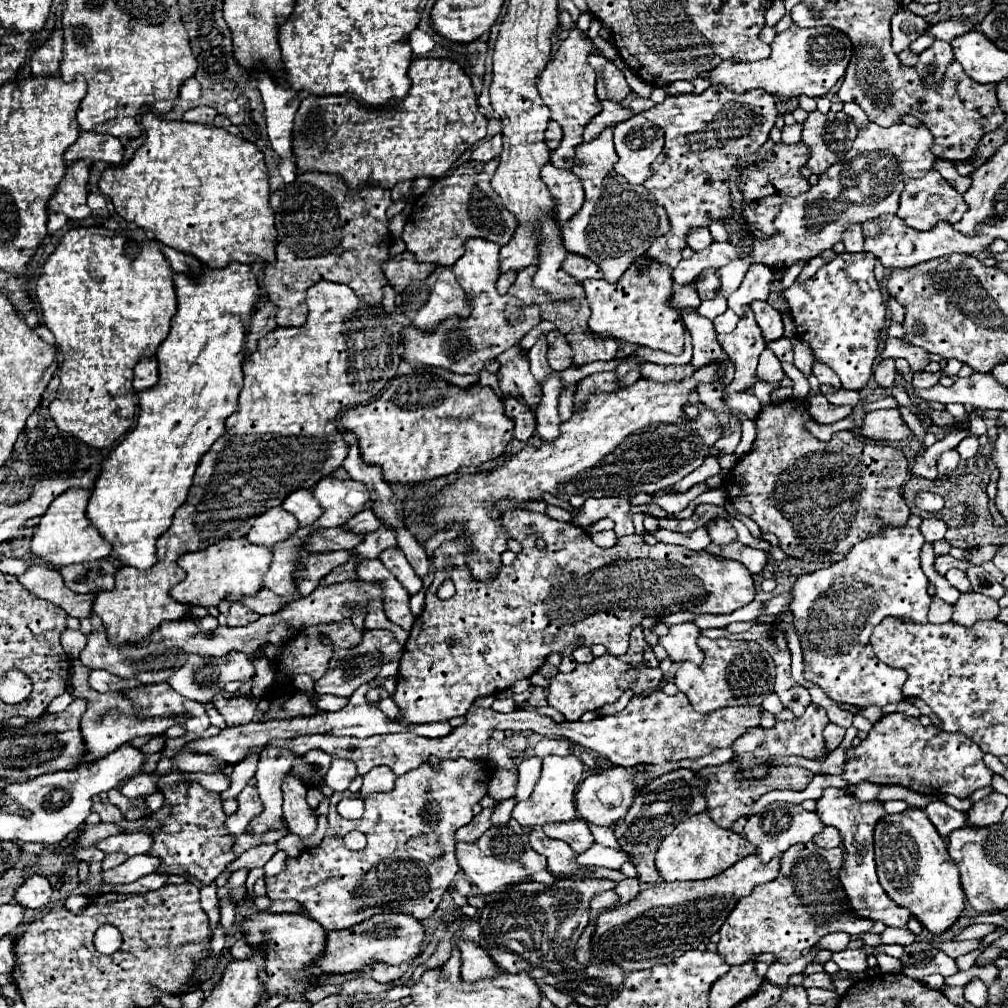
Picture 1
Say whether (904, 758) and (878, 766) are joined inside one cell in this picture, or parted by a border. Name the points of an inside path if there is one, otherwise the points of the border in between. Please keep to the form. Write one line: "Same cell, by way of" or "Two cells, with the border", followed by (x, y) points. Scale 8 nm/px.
Same cell, by way of (893, 747), (881, 759)

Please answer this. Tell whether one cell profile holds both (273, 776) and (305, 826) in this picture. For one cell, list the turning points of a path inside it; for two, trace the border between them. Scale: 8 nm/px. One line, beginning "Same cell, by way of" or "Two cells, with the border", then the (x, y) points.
Two cells, with the border (286, 827), (286, 822), (284, 822), (284, 817), (282, 814), (283, 794), (281, 787), (285, 775), (290, 774)

